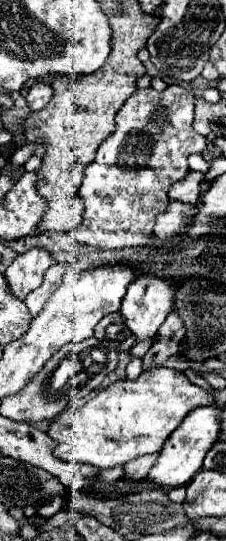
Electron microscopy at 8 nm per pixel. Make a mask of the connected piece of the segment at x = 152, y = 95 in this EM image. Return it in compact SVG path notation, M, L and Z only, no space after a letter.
M178 84L168 86L166 90L158 92L154 88L136 90L126 104L120 108L116 116L116 132L106 138L98 152L96 160L86 168L84 182L80 196L84 200L86 212L82 226L74 232L74 238L80 246L90 246L96 250L122 250L130 246L146 244L146 236L154 230L156 216L166 210L168 204L168 190L174 182L184 180L188 168L190 154L202 154L206 150L206 138L198 136L192 128L194 122L194 94L188 88Z

